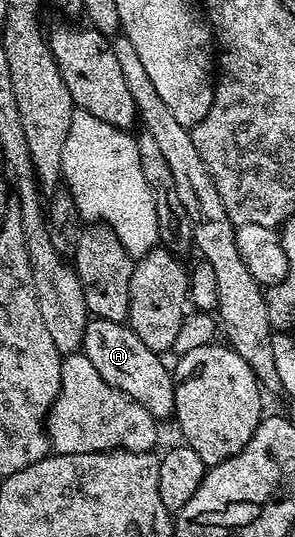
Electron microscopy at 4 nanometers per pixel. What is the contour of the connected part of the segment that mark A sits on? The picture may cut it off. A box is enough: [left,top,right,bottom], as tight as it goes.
[81,317,175,419]

